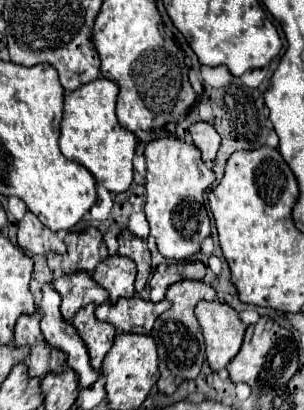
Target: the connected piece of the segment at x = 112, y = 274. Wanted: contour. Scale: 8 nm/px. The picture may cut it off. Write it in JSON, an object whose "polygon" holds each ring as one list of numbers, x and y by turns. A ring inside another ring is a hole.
{"polygon":[[110,256,98,264,92,278,108,290,110,304,114,304,118,298,134,296,136,264,126,256]]}

